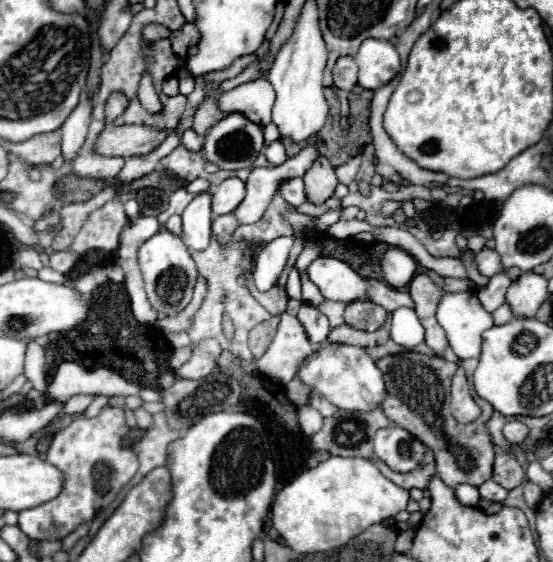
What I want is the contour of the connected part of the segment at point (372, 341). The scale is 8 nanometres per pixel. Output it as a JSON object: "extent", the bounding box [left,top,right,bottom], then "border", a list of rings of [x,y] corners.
{"extent":[327,316,391,346],"border":[[[387,316],[387,322],[375,330],[375,332],[363,332],[363,330],[355,330],[347,324],[341,324],[337,328],[333,328],[327,336],[327,342],[331,344],[349,344],[349,346],[377,346],[377,344],[385,344],[389,340],[389,326],[391,326],[391,316]]]}

